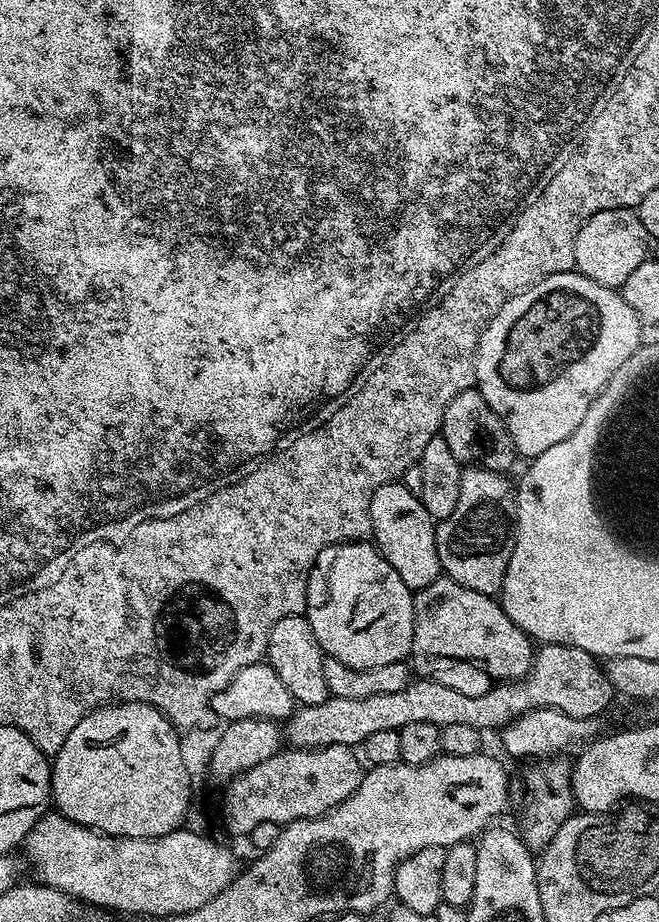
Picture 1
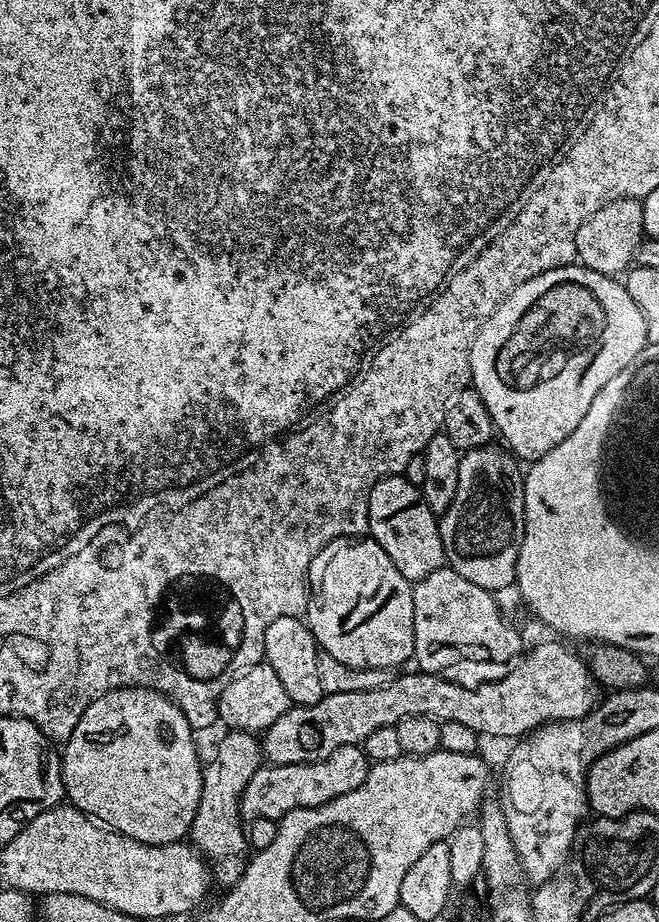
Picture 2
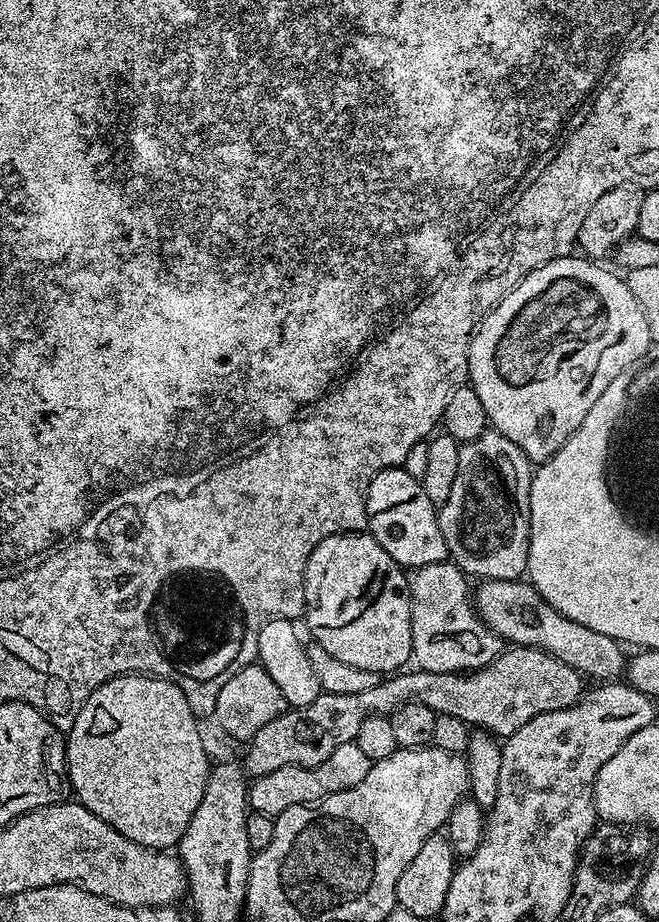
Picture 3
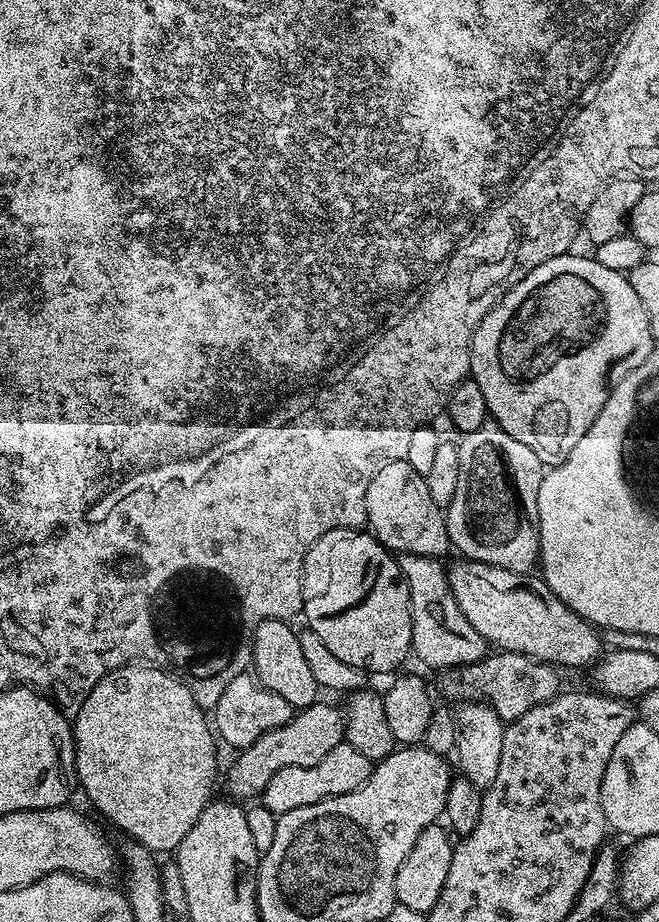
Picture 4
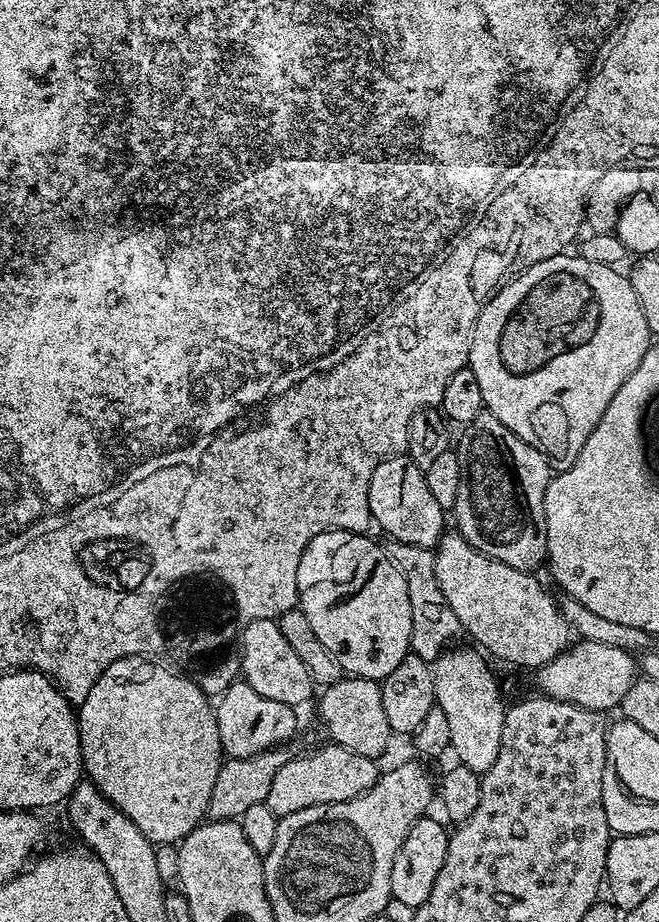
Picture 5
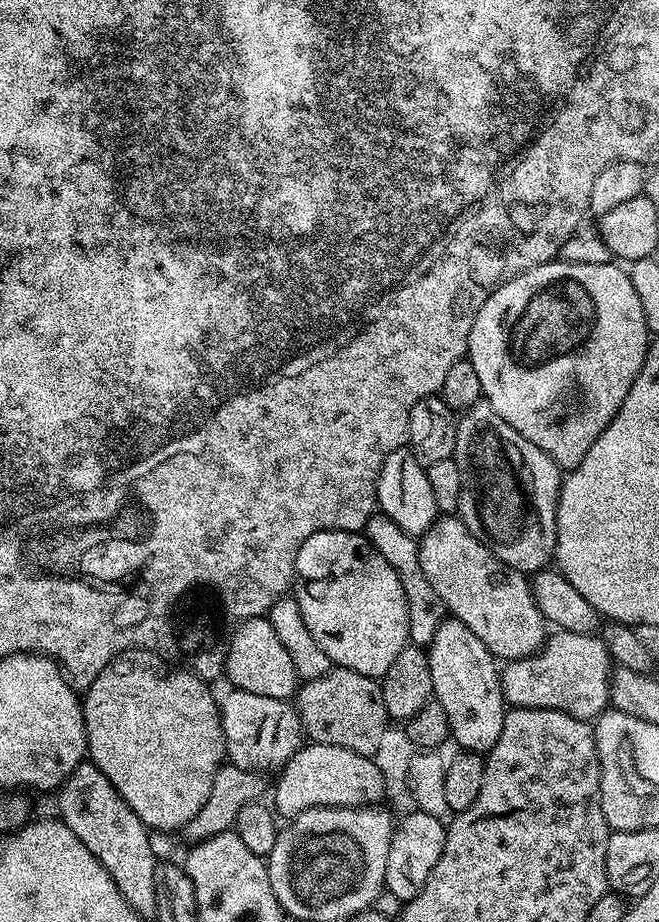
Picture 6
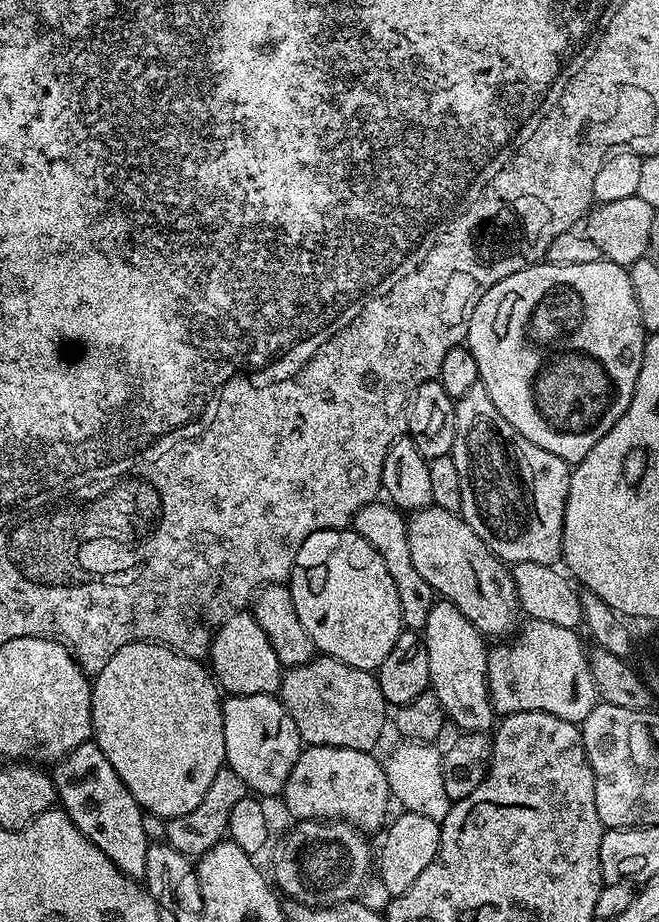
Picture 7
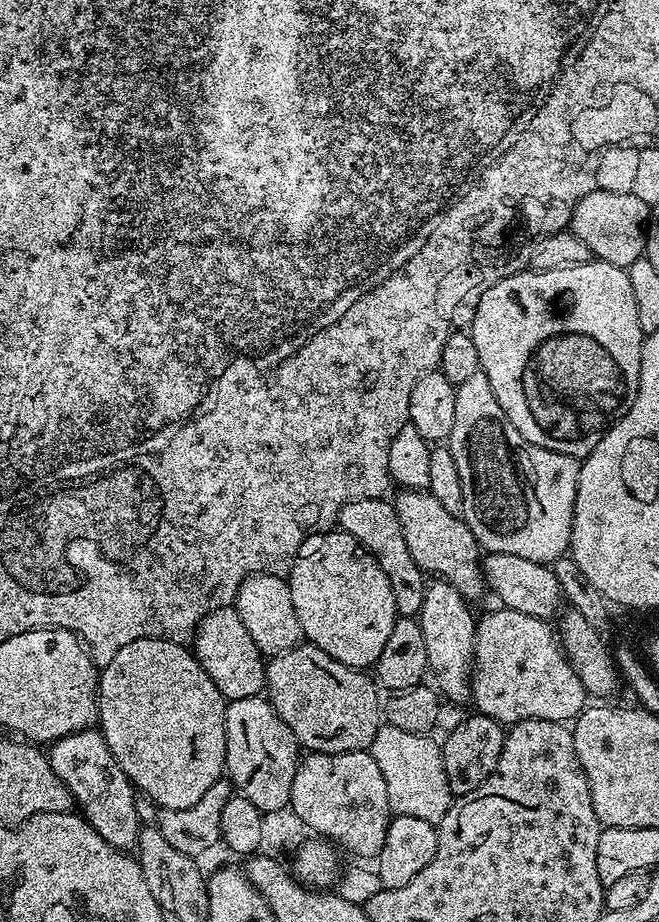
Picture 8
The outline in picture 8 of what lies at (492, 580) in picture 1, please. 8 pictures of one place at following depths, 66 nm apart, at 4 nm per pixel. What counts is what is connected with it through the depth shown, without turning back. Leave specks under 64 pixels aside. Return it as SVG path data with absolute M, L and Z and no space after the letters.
M476 372L466 378L466 382L456 385L454 430L450 430L446 447L452 451L458 466L458 478L462 478L462 519L470 526L485 553L518 554L518 558L551 565L569 551L581 461L526 442L506 418L502 406L498 406L490 378L486 378L484 372Z

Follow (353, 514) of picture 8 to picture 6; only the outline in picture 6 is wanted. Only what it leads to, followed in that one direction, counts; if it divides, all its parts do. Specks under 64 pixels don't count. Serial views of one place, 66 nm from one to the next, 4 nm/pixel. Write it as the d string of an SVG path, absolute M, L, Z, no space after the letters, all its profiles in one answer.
M373 514L368 519L368 525L364 528L363 535L368 543L376 547L378 554L382 554L382 558L386 558L386 562L390 562L390 566L394 566L394 570L400 575L402 590L406 594L409 641L416 646L428 646L434 638L439 624L446 617L446 609L442 598L438 598L434 586L430 586L430 581L426 579L426 574L422 572L419 543L413 537L407 536L402 530L402 526L398 526L383 514Z

